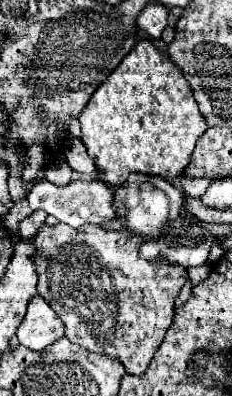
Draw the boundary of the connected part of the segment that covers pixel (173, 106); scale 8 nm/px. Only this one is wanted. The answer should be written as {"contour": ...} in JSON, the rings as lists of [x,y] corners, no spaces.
{"contour":[[[140,40],[130,50],[128,58],[124,58],[124,62],[120,62],[120,66],[96,90],[96,94],[90,98],[90,102],[80,114],[80,124],[82,142],[88,148],[88,154],[94,160],[96,168],[100,170],[102,182],[110,186],[122,186],[130,172],[160,176],[164,180],[180,176],[190,162],[196,142],[206,132],[204,116],[198,110],[188,80],[150,40]]]}

